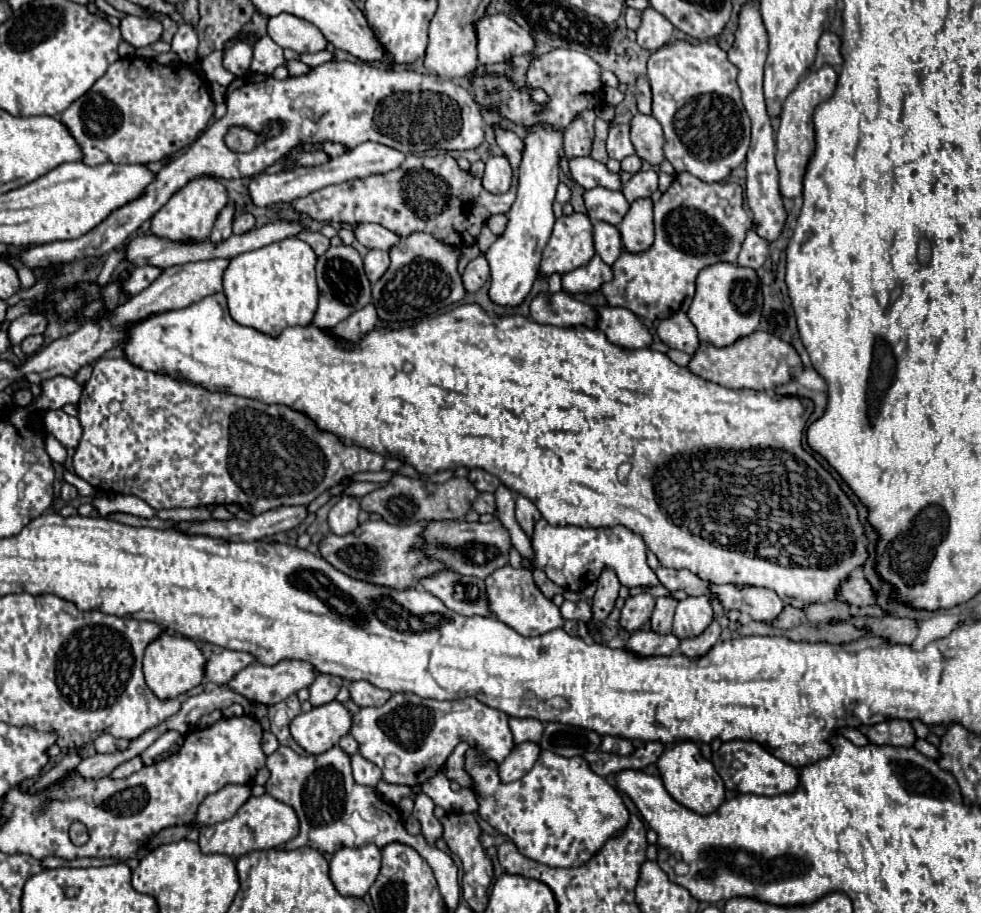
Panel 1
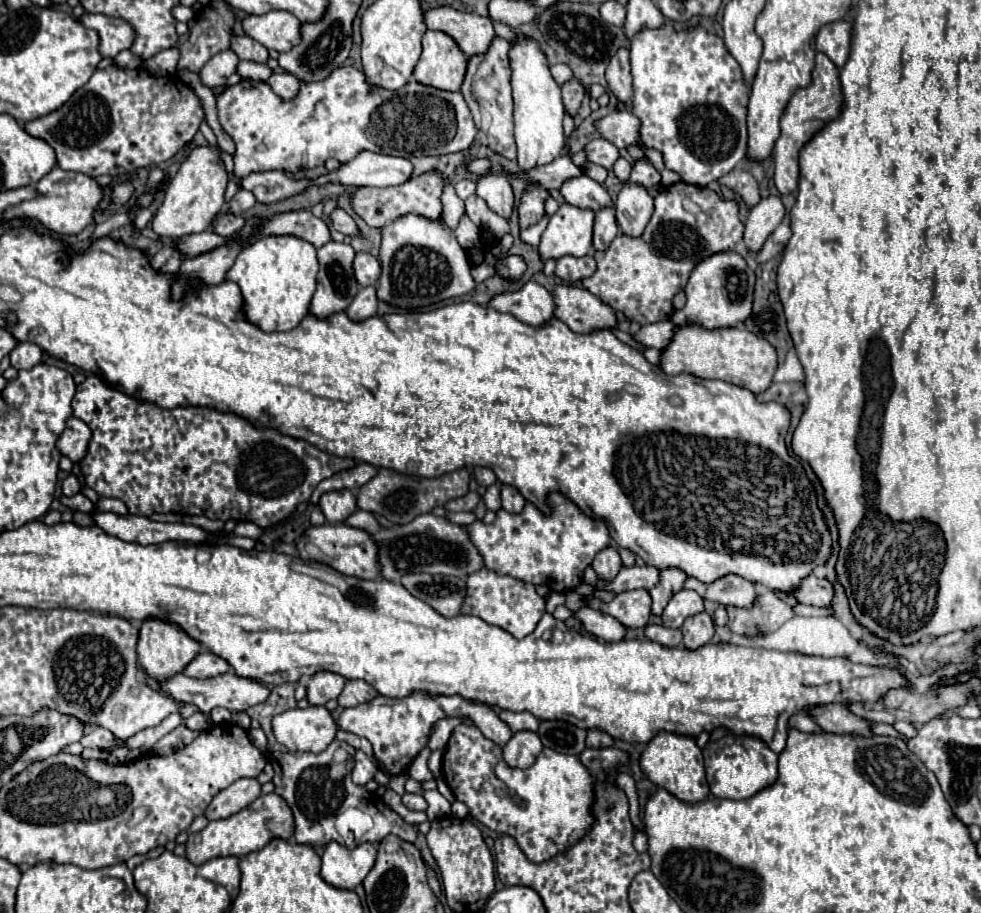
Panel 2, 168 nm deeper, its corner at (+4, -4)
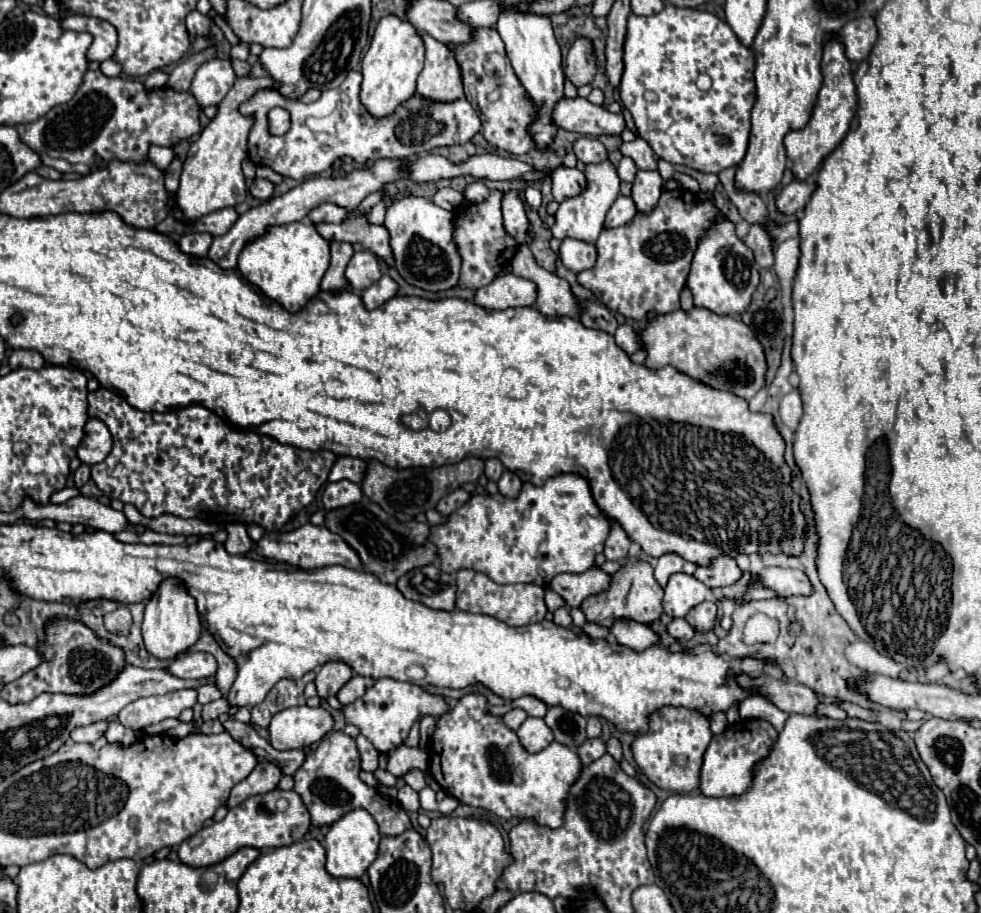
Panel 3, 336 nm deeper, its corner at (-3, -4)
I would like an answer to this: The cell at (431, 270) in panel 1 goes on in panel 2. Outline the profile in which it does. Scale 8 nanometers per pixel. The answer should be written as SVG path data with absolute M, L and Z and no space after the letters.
M407 213L391 221L381 229L379 261L383 271L377 297L403 309L425 307L449 297L459 297L477 285L465 249L457 243L455 233L443 219L427 219L423 215Z

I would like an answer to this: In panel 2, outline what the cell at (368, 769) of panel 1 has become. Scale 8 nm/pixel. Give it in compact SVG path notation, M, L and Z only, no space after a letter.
M357 749L357 753L355 753L355 767L351 771L353 781L357 785L365 785L367 781L371 781L375 777L375 773L377 773L377 767L373 765L373 761L361 749Z

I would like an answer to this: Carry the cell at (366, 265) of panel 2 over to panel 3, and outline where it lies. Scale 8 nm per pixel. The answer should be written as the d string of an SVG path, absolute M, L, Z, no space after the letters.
M370 251L354 253L354 257L350 259L350 263L346 267L346 279L348 279L350 287L368 289L374 281L378 281L378 277L382 277L382 269L380 269L376 255Z

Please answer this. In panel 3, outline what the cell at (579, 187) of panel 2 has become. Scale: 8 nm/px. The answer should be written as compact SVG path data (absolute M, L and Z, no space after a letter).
M562 165L552 171L552 195L558 203L576 197L582 189L586 189L586 175L580 169L568 169Z

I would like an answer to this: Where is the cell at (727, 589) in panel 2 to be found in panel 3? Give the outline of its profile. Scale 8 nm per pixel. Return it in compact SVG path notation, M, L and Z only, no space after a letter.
M722 555L710 567L698 567L694 577L698 577L698 581L702 581L706 587L714 589L734 585L742 577L742 571L732 557Z

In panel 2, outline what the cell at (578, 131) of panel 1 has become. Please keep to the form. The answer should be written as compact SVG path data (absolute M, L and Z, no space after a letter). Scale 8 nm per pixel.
M577 77L565 81L561 85L561 91L563 91L563 105L565 109L575 115L579 111L579 105L581 105L581 99L583 99L583 93L585 93L585 87L581 85L581 81Z

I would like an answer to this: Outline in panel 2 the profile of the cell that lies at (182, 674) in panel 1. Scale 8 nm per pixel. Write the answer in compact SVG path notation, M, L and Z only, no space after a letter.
M149 617L147 621L143 621L143 625L139 629L137 657L139 657L139 665L143 665L145 671L155 681L181 673L197 653L199 653L199 643L193 637L189 637L179 625L167 623L167 621L155 619L155 617Z

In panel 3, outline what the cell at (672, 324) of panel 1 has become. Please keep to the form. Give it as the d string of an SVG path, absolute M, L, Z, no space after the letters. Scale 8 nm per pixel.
M620 325L618 331L614 333L614 339L618 343L618 347L622 347L628 355L636 353L638 349L642 349L642 341L640 341L640 333L638 329L630 327L630 325Z

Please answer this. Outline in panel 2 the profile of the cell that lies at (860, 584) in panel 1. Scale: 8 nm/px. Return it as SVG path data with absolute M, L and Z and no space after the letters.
M813 569L789 595L805 605L829 607L833 597L833 585L827 579L823 579L823 569Z

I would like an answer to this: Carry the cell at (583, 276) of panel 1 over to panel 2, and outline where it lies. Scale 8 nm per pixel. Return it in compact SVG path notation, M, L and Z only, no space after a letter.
M563 255L557 259L555 275L563 279L563 283L579 283L583 277L591 277L595 273L595 259L591 255L573 257Z

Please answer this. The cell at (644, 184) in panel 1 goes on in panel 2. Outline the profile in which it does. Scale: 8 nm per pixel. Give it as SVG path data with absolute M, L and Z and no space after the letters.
M637 159L631 171L631 183L641 183L643 187L655 187L661 183L661 173L653 167L649 159Z

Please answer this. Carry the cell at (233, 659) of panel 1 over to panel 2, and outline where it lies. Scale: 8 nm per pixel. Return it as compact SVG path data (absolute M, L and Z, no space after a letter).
M199 653L185 669L183 673L187 677L197 677L197 679L207 679L207 677L217 677L229 669L227 661L213 653Z

